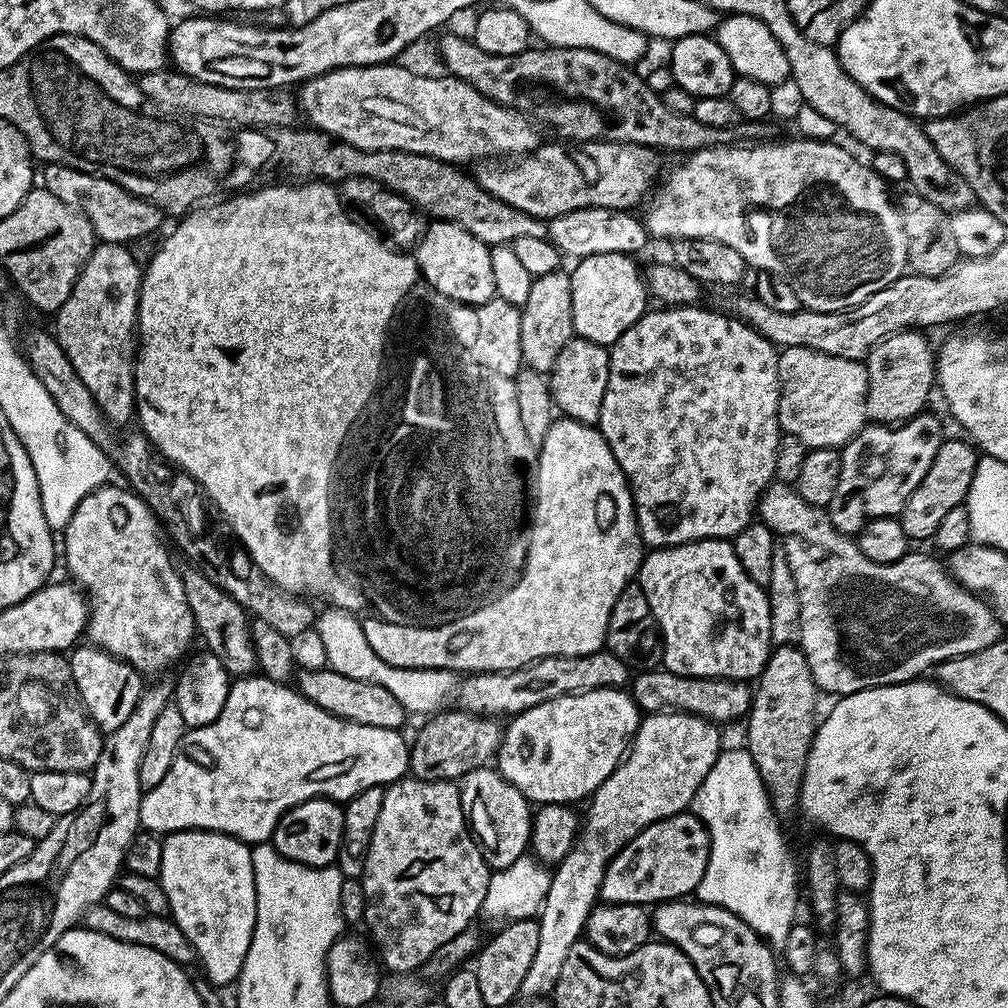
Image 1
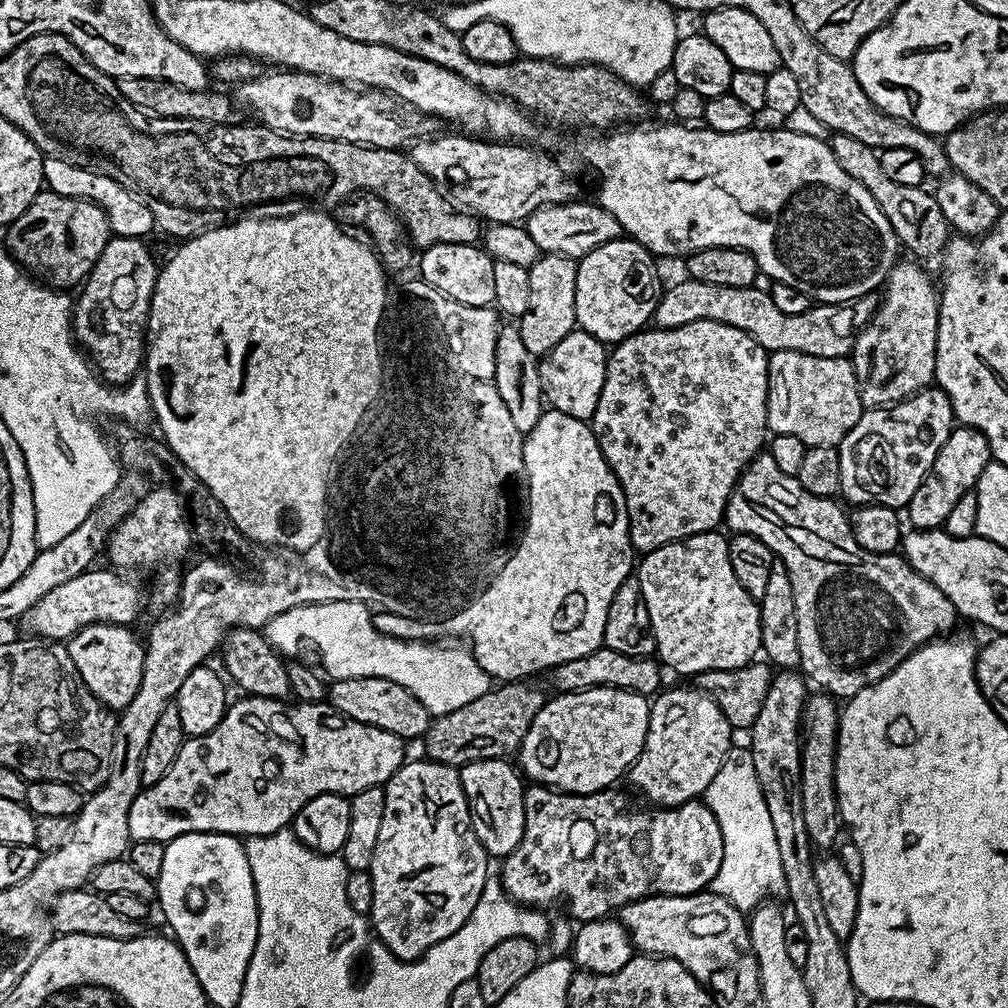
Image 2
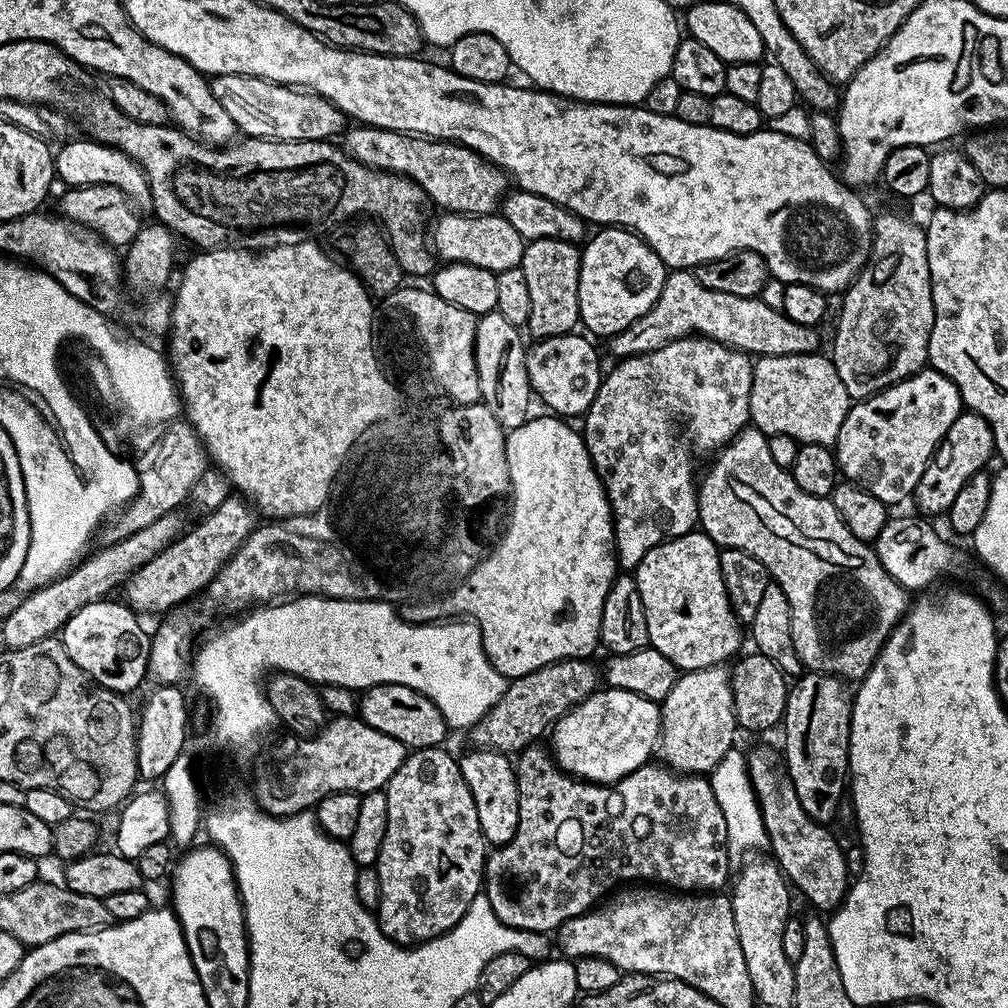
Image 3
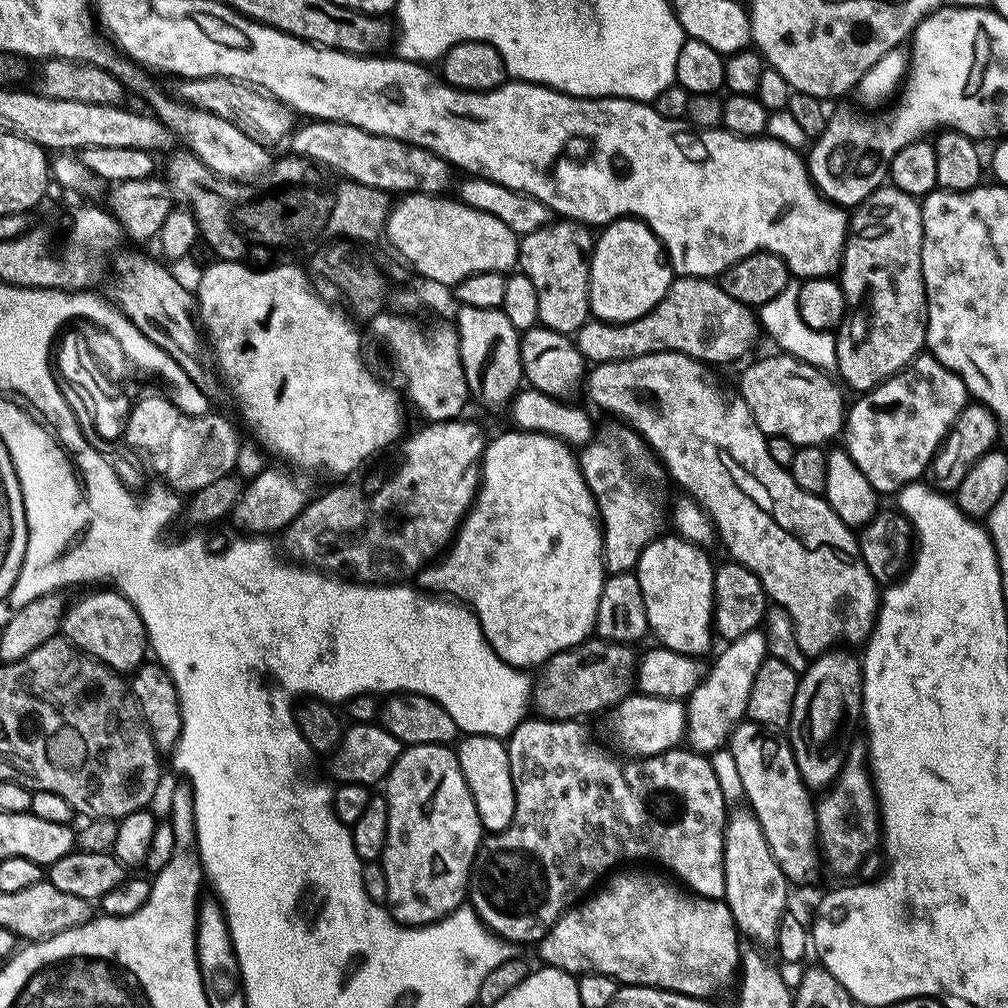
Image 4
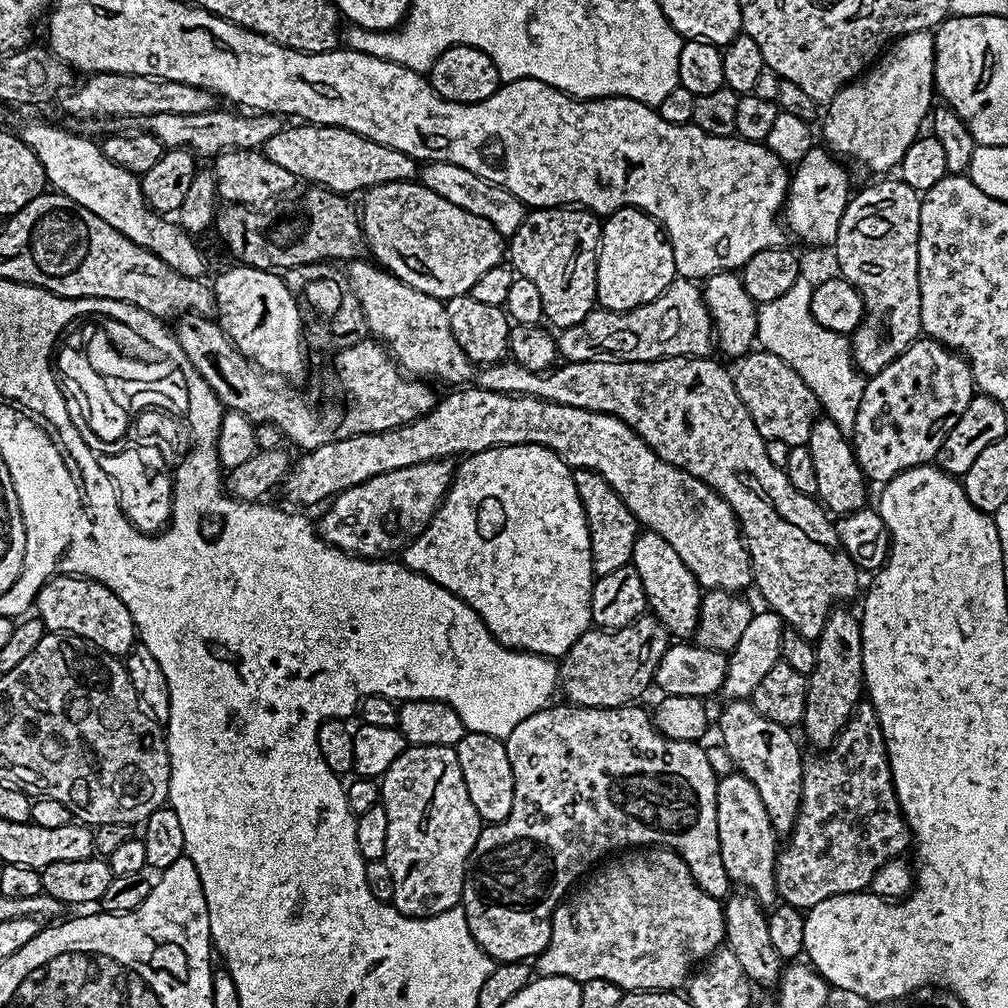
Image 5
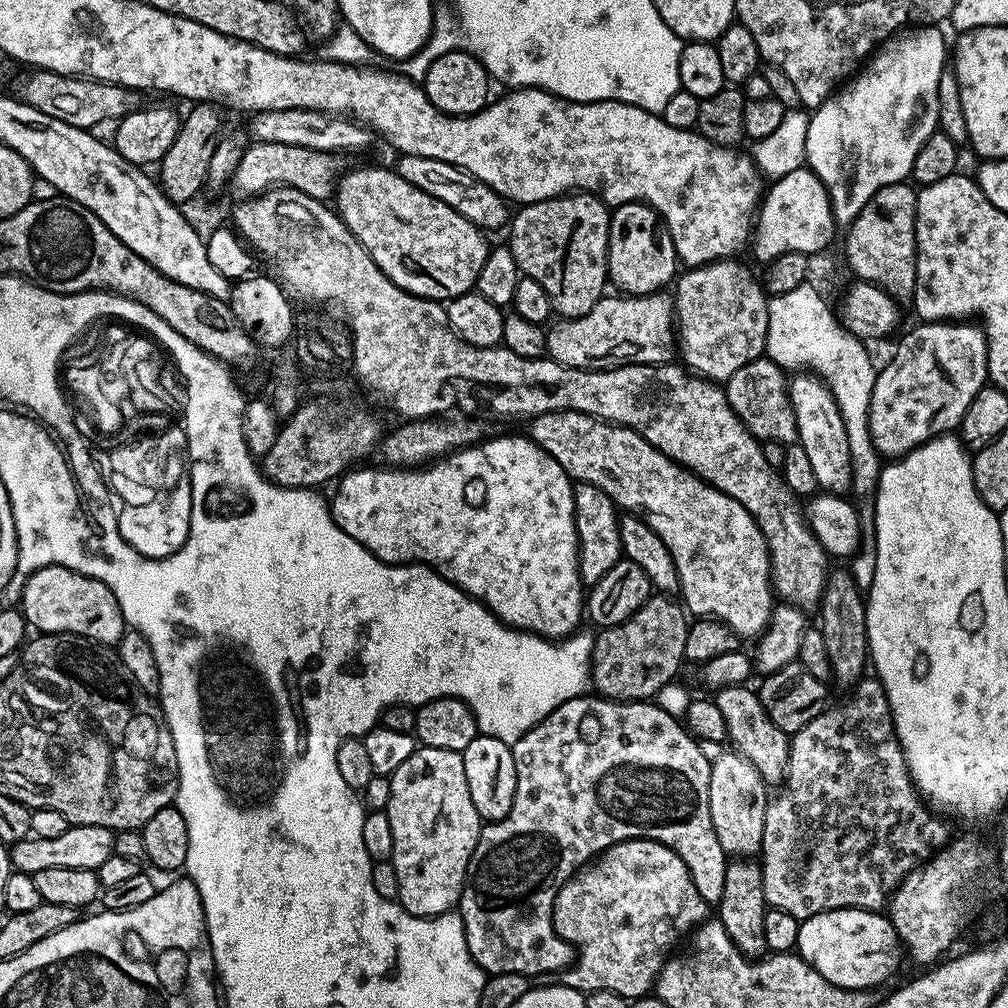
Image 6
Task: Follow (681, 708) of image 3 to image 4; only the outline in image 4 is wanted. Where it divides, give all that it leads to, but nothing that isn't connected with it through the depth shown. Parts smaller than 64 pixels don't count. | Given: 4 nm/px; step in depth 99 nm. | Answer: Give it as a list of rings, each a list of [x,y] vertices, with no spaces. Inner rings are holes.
[[[758,628],[729,641],[724,647],[713,664],[709,665],[703,681],[686,698],[686,742],[701,755],[721,749],[731,736],[732,729],[745,719],[754,678],[768,657],[768,640]]]

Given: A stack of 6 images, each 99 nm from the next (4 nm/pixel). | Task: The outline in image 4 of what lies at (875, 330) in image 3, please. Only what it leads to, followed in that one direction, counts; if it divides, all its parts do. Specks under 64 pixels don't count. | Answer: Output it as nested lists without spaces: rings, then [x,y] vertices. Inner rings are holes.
[[[881,186],[856,205],[848,222],[848,240],[844,244],[838,279],[848,309],[835,333],[836,372],[839,379],[845,385],[848,383],[856,394],[863,394],[908,367],[925,347],[928,303],[922,278],[920,200],[897,188]]]

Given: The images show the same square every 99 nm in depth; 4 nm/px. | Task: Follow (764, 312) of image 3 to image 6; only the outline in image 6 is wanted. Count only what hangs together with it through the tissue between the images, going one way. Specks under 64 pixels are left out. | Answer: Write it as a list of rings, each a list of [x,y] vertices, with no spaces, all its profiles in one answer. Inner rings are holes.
[[[661,290],[648,296],[601,296],[585,316],[557,319],[547,329],[547,355],[571,368],[586,368],[590,362],[604,366],[665,363],[668,351],[674,348],[674,300],[666,293]]]

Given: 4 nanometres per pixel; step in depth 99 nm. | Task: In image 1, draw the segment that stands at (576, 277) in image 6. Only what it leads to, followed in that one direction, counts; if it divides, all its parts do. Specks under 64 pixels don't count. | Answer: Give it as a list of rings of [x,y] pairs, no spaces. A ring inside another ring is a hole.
[[[567,271],[551,272],[535,277],[530,286],[530,294],[520,308],[522,322],[522,358],[523,367],[533,368],[535,372],[551,373],[554,362],[558,362],[558,354],[562,354],[562,346],[574,339],[574,306],[572,305],[572,277]]]

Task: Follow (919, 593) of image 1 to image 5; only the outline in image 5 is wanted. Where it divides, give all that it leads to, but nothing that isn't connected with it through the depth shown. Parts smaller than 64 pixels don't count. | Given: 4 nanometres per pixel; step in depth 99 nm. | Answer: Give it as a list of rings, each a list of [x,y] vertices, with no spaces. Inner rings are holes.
[[[669,356],[667,360],[621,360],[619,362],[587,360],[586,362],[564,362],[547,372],[526,370],[515,362],[501,362],[485,367],[481,371],[484,373],[481,374],[478,384],[479,387],[490,390],[491,392],[505,392],[511,396],[537,396],[543,400],[558,402],[562,406],[578,406],[582,410],[590,410],[591,412],[609,412],[612,416],[618,417],[622,422],[629,424],[656,451],[658,458],[662,458],[666,462],[670,462],[674,466],[686,470],[691,476],[698,478],[706,486],[710,486],[727,502],[730,510],[736,515],[736,520],[740,524],[740,533],[744,536],[744,544],[747,546],[748,554],[752,558],[754,588],[760,591],[761,598],[768,603],[765,605],[771,611],[776,612],[787,627],[798,630],[798,634],[802,634],[802,638],[815,642],[820,639],[824,623],[829,614],[832,613],[834,605],[837,602],[848,602],[844,600],[850,599],[855,594],[856,587],[859,586],[860,579],[862,579],[861,573],[858,571],[856,563],[850,558],[850,554],[846,554],[846,550],[836,533],[836,525],[830,519],[829,513],[813,497],[794,490],[794,486],[790,486],[788,475],[785,474],[784,470],[778,466],[774,466],[774,462],[770,462],[770,454],[766,454],[766,441],[762,438],[762,434],[758,434],[758,426],[754,426],[754,418],[750,418],[750,414],[746,410],[742,398],[738,398],[738,390],[736,389],[733,373],[731,371],[727,372],[718,361],[712,359],[693,358],[691,356]]]

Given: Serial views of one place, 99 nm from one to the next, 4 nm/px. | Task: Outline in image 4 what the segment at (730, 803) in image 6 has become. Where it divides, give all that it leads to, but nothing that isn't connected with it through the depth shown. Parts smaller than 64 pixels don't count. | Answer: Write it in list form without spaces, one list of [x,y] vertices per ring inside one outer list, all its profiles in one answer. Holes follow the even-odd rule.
[[[747,806],[733,807],[724,826],[724,873],[726,890],[724,903],[728,905],[741,937],[750,939],[757,945],[775,945],[776,927],[789,911],[788,888],[790,881],[782,874],[780,864],[774,862],[770,846],[766,846],[766,834],[758,826],[758,818]]]

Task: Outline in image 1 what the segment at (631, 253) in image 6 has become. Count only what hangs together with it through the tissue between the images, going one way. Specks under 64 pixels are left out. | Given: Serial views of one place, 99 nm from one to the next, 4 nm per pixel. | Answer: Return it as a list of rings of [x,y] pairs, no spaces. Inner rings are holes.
[[[623,252],[622,254],[594,254],[575,261],[576,269],[571,269],[570,272],[574,306],[572,331],[579,339],[611,346],[618,338],[622,338],[626,330],[630,330],[630,326],[634,326],[634,322],[638,322],[638,318],[644,316],[650,304],[650,293],[647,284],[644,283],[641,269],[639,267],[636,269],[636,264],[632,260],[635,259],[629,253]]]

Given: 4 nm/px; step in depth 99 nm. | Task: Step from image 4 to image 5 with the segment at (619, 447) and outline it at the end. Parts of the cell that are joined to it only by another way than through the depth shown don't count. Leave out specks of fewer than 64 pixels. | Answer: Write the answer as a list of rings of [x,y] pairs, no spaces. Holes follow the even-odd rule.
[[[573,471],[572,477],[578,490],[578,498],[588,515],[588,529],[592,539],[592,571],[597,577],[613,570],[627,568],[632,563],[632,551],[638,535],[638,522],[634,514],[614,494],[614,490],[597,472]]]

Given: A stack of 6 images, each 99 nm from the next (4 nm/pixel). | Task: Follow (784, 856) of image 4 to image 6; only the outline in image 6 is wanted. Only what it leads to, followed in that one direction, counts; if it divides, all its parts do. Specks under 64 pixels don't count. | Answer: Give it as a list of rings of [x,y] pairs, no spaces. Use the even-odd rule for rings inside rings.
[[[734,684],[715,689],[714,699],[718,710],[722,710],[722,720],[726,722],[726,740],[735,751],[741,752],[758,770],[765,785],[779,785],[784,779],[784,767],[788,765],[789,733],[782,731],[766,714],[759,695],[744,684]]]

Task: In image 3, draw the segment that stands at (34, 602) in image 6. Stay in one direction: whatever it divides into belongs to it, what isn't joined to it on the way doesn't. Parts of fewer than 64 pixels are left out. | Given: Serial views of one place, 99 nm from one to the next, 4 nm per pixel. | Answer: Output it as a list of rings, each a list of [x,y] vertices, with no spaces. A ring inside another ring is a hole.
[[[116,598],[95,600],[64,624],[58,638],[66,646],[66,654],[82,666],[93,684],[101,684],[121,694],[129,694],[149,675],[152,659],[152,636],[140,625],[141,617]]]

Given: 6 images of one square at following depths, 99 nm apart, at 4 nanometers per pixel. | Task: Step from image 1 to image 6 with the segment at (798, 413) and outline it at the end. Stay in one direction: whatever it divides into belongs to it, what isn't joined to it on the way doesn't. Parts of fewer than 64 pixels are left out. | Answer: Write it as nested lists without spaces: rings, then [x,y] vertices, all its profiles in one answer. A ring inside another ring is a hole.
[[[767,358],[750,361],[726,381],[728,404],[747,426],[748,433],[761,442],[773,440],[785,446],[797,443],[796,419],[788,397],[788,382],[785,369]]]

